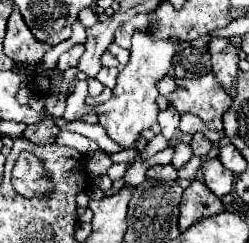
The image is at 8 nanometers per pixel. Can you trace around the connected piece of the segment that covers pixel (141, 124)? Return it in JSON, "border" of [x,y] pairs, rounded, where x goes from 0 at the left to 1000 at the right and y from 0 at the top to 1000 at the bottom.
{"border":[[[602,115],[586,132],[538,132],[522,189],[522,247],[466,321],[466,362],[450,403],[386,436],[394,494],[426,527],[426,551],[490,609],[538,609],[538,584],[554,576],[562,543],[627,510],[627,469],[635,469],[627,337],[683,296],[707,206],[715,181],[699,165],[683,156],[643,165]]]}

